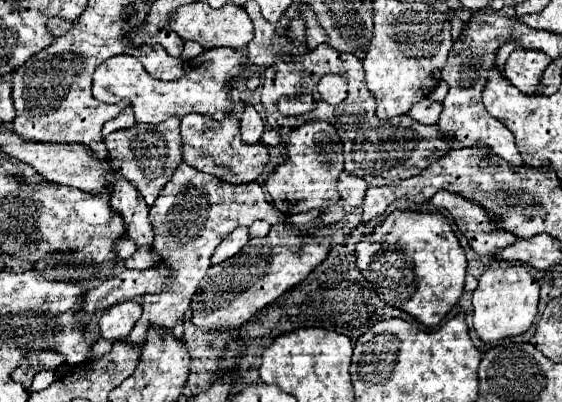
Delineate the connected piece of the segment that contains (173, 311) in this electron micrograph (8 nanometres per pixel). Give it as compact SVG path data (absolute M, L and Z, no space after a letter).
M181 164L175 170L173 178L167 182L149 210L149 220L155 234L151 248L159 256L159 262L169 266L173 280L159 294L145 294L141 298L143 314L131 334L123 338L123 342L127 342L129 346L143 346L147 342L147 330L151 328L173 332L175 324L185 318L191 294L195 294L195 286L199 286L203 274L211 266L209 258L213 250L235 228L251 226L255 220L265 220L271 226L285 222L285 216L261 194L265 194L265 190L257 182L227 186L215 182L215 178L211 178L209 174L191 170L191 166Z

